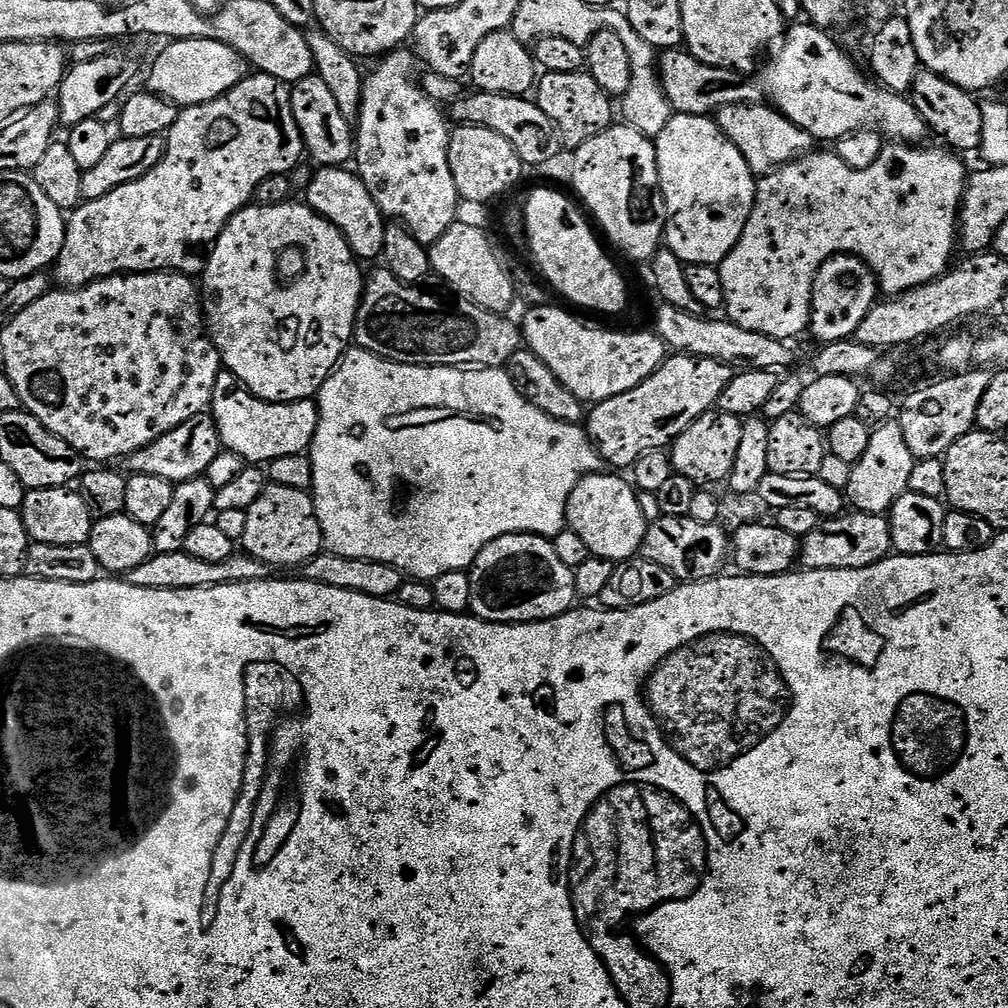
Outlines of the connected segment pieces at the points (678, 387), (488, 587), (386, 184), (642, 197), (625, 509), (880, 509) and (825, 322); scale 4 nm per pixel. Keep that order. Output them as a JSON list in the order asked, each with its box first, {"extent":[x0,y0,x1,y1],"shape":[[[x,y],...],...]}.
[{"extent":[586,354,734,470],"shape":[[[672,354],[646,382],[626,394],[606,398],[600,404],[592,404],[586,416],[586,431],[592,445],[600,454],[605,465],[613,464],[613,469],[628,470],[647,452],[664,450],[673,440],[697,420],[704,412],[717,407],[722,390],[730,386],[734,369],[701,356]]]},{"extent":[470,532,577,624],"shape":[[[519,532],[498,538],[485,546],[470,569],[470,612],[479,620],[489,620],[495,624],[533,624],[539,620],[558,618],[564,612],[572,611],[577,600],[574,571],[558,559],[558,554],[554,554],[552,541],[546,536]]]},{"extent":[354,51,462,246],"shape":[[[411,51],[389,52],[371,73],[367,73],[362,90],[360,119],[354,128],[354,168],[360,181],[370,190],[389,221],[399,222],[411,232],[418,242],[426,246],[438,242],[452,224],[457,223],[456,211],[462,207],[458,190],[454,186],[454,174],[450,174],[448,137],[450,120],[445,109],[424,92],[420,81],[412,71],[418,60]]]},{"extent":[571,122,668,261],"shape":[[[620,122],[587,140],[571,156],[572,188],[580,195],[579,203],[587,209],[598,228],[600,223],[599,231],[605,237],[608,235],[613,246],[621,248],[630,259],[651,261],[662,248],[668,222],[668,207],[664,205],[658,178],[655,143],[637,128]]]},{"extent":[564,474,649,562],"shape":[[[593,474],[580,479],[570,494],[564,518],[567,527],[585,540],[594,556],[613,562],[631,560],[643,549],[649,521],[642,514],[642,506],[638,506],[637,489],[625,477],[625,481],[620,477],[623,475],[604,475]]]},{"extent":[846,419,916,516],"shape":[[[890,419],[872,429],[866,458],[862,458],[852,466],[850,486],[846,489],[851,507],[855,511],[869,512],[875,516],[889,512],[894,502],[898,502],[900,495],[908,491],[910,470],[914,470],[916,461],[916,457],[910,454],[910,446],[906,446],[906,438],[902,435],[899,419]]]},{"extent":[810,254,881,345],"shape":[[[856,254],[831,256],[818,270],[812,287],[810,336],[820,340],[816,342],[821,345],[853,339],[858,326],[862,326],[872,307],[878,303],[881,292],[876,271],[871,268],[867,259]]]}]

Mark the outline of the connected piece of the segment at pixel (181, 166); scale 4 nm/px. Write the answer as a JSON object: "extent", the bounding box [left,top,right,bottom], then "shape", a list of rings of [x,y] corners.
{"extent":[54,74,305,289],"shape":[[[249,74],[242,82],[238,82],[238,86],[234,86],[234,90],[230,90],[222,98],[214,98],[214,102],[183,109],[178,122],[174,122],[172,129],[166,133],[163,162],[154,166],[154,170],[142,174],[142,178],[138,178],[134,182],[126,182],[122,186],[110,190],[110,194],[102,194],[102,198],[83,201],[79,207],[73,208],[70,212],[64,229],[64,245],[54,265],[55,283],[65,289],[85,288],[87,284],[93,284],[96,280],[104,280],[107,276],[138,272],[179,272],[180,275],[189,278],[199,277],[208,262],[210,246],[215,244],[224,227],[230,222],[230,218],[253,203],[258,186],[262,182],[266,182],[266,178],[291,173],[293,171],[291,168],[299,162],[300,155],[302,157],[305,155],[304,139],[298,128],[298,122],[294,122],[294,110],[290,110],[291,97],[289,85],[284,84],[278,78],[270,78],[263,74]]]}

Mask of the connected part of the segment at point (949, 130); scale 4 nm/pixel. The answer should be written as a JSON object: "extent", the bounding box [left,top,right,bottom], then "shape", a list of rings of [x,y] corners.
{"extent":[910,70,982,154],"shape":[[[920,70],[914,78],[910,99],[918,114],[922,114],[922,118],[928,123],[933,137],[941,136],[945,140],[943,143],[957,154],[979,153],[982,142],[982,110],[981,101],[973,93],[962,86],[954,86],[954,82],[938,74]]]}

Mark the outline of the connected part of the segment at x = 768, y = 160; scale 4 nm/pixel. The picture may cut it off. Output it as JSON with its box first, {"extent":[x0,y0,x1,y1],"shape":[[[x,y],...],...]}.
{"extent":[715,103,814,178],"shape":[[[767,103],[759,104],[735,104],[726,106],[721,112],[715,113],[716,125],[738,146],[742,158],[750,166],[752,175],[759,178],[769,176],[774,170],[786,166],[792,160],[798,160],[801,156],[813,151],[814,141],[810,134],[806,134],[790,118],[777,112],[775,107]]]}

